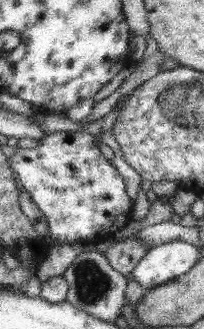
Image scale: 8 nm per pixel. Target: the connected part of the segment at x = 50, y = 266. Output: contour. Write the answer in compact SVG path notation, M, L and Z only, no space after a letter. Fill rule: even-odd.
M81 243L52 244L44 252L44 258L36 268L35 276L40 283L49 278L61 276L61 274L72 264L74 257L82 252Z

